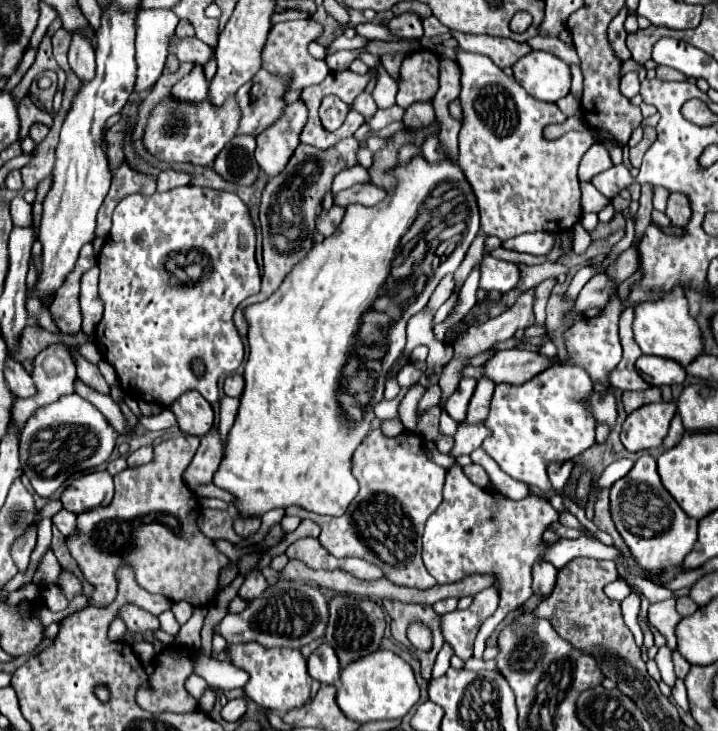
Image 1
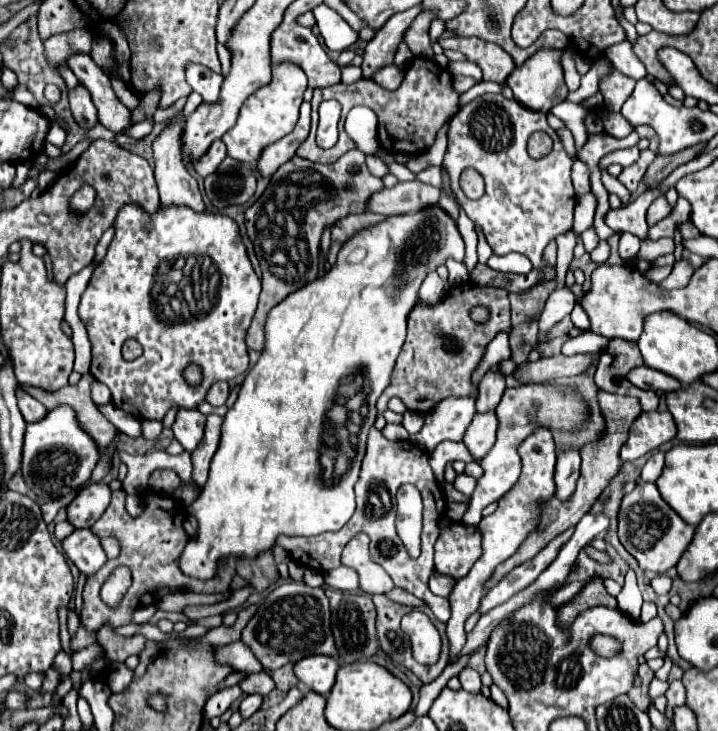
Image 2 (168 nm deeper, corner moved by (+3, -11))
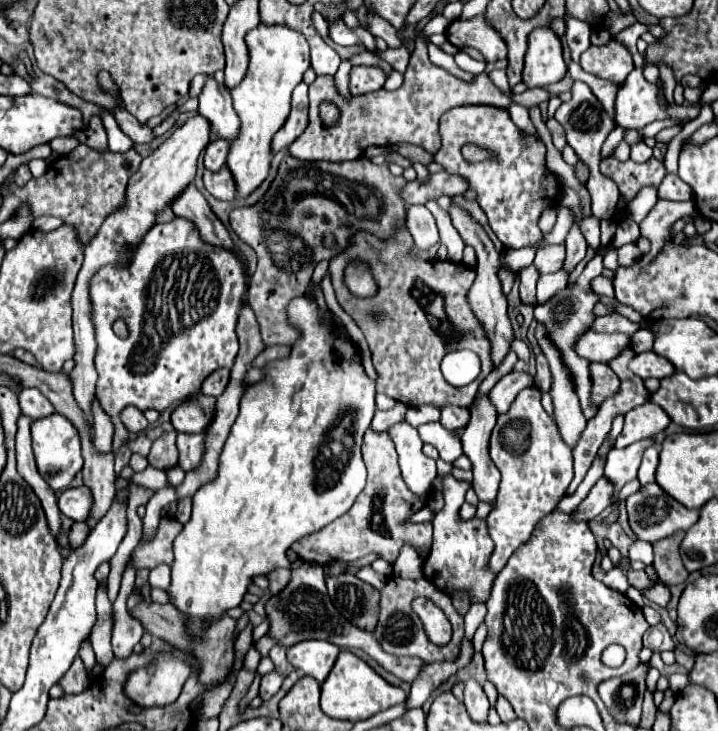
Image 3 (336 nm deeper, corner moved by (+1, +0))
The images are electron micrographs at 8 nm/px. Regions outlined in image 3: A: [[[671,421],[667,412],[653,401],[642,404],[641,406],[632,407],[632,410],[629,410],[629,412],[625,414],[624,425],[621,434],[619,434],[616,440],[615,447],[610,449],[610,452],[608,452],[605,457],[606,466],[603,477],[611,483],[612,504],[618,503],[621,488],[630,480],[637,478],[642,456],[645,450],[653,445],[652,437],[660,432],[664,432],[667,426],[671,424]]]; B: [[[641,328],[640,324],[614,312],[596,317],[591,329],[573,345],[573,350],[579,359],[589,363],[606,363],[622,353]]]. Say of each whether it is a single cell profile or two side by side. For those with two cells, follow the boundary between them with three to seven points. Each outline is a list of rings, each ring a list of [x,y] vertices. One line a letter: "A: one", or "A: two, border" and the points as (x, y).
A: two, border (651, 439), (646, 437), (625, 447), (615, 447)
B: two, border (591, 330), (598, 332), (619, 331), (630, 337)

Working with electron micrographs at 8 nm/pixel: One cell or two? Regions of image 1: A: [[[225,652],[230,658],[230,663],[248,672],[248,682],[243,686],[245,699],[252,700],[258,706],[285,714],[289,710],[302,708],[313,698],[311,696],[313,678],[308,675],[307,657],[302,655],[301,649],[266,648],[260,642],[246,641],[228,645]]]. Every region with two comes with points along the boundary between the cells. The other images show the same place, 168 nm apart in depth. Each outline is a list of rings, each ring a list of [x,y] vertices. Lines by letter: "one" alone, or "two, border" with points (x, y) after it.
A: one

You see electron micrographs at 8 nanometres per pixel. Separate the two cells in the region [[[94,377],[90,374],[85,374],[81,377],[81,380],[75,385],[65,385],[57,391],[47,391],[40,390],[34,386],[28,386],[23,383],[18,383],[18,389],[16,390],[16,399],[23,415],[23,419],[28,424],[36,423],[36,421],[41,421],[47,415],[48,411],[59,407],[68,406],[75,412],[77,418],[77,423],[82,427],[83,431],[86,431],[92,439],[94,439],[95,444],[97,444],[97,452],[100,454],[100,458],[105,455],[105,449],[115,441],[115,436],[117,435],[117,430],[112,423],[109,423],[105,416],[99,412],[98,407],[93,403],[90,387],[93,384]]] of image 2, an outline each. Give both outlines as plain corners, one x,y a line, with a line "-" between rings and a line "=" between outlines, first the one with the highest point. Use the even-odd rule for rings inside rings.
85,374
75,385
65,385
57,391
40,390
34,386
28,386
18,383
18,388
31,395
37,402
40,402
48,411
59,407
68,406
75,412
77,423
86,431
95,444
100,458
105,455
105,449
115,441
117,430
112,423
109,423
105,416
99,412
98,407
93,403
90,387
93,384
94,377
=
21,388
16,390
16,399
21,415
23,415
23,419
28,424
41,421
47,415
48,409
40,402
37,402
37,399
21,390

